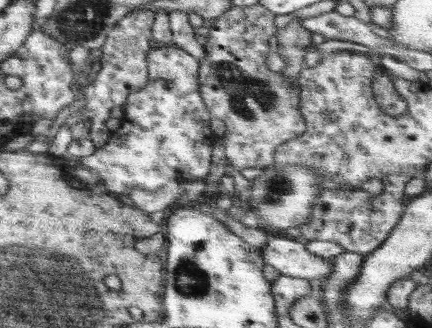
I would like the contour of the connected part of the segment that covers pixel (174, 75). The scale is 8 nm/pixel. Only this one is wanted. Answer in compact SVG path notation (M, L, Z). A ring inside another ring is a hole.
M174 43L164 48L151 45L147 56L148 82L145 87L132 92L133 94L130 94L122 106L120 128L110 130L108 142L96 148L93 154L80 158L76 166L83 166L96 173L107 193L129 193L132 187L161 192L165 184L170 181L185 184L188 181L203 180L210 172L211 152L214 142L219 138L214 136L210 128L210 114L200 97L199 68L199 60Z

